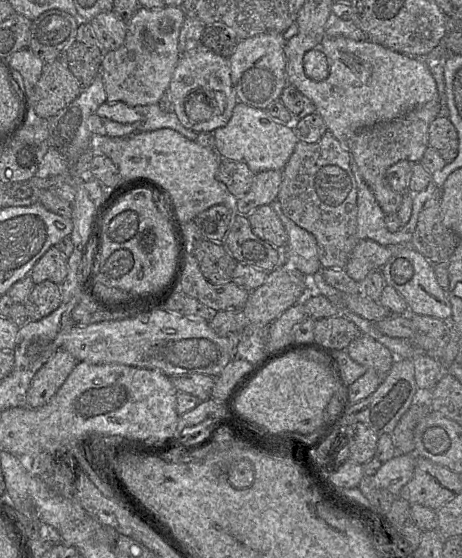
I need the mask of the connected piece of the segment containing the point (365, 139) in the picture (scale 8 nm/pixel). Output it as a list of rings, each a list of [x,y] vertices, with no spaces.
[[[429,102],[398,118],[364,128],[349,140],[348,151],[352,160],[386,215],[397,212],[403,200],[403,193],[394,191],[387,183],[386,171],[399,161],[421,161],[429,146],[429,125],[440,114],[439,102]]]

